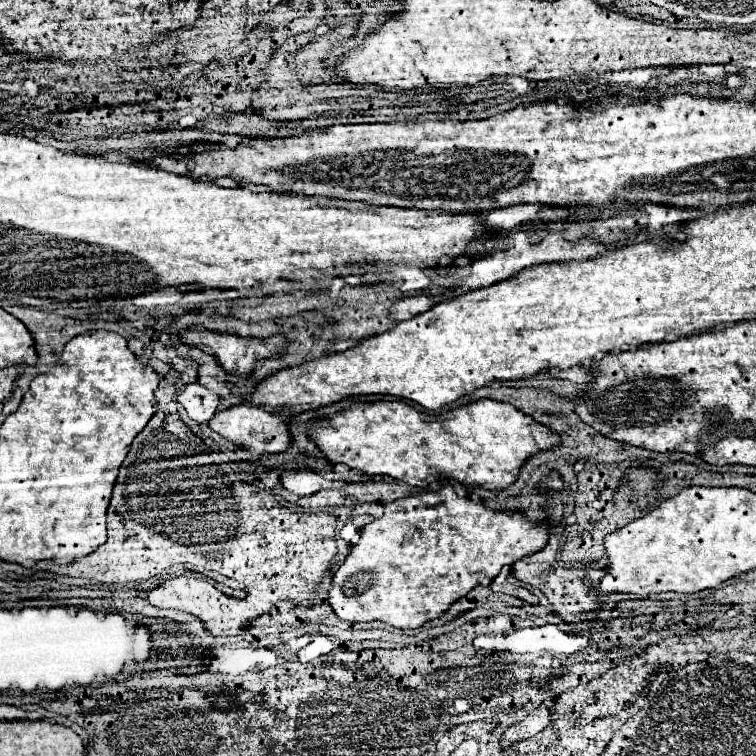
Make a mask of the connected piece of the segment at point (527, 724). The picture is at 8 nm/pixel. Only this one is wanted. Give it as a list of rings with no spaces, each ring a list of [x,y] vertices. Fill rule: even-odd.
[[[543,704],[541,708],[533,710],[525,720],[509,726],[503,736],[501,736],[501,750],[507,750],[509,746],[523,742],[527,738],[533,738],[535,734],[539,734],[541,730],[545,730],[545,726],[549,724],[549,708]]]

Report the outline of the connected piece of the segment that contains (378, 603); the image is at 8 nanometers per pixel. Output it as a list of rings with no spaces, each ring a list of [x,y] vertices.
[[[441,486],[439,492],[425,492],[385,504],[385,514],[361,530],[359,542],[333,574],[329,604],[341,620],[381,620],[393,628],[419,628],[443,616],[453,602],[467,596],[477,584],[489,586],[503,566],[543,550],[547,540],[549,530],[545,524],[537,526],[521,512],[491,512],[471,498],[457,496],[451,486]]]

